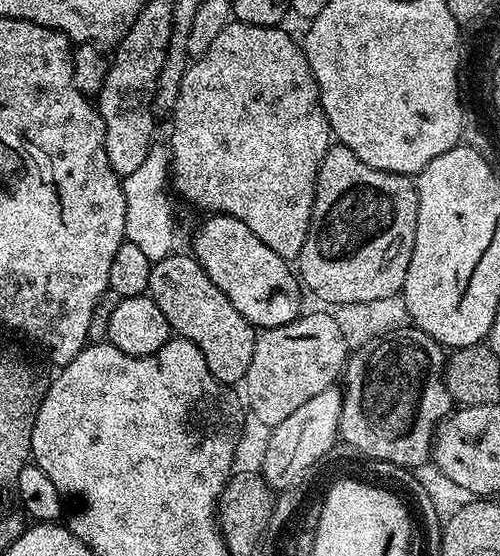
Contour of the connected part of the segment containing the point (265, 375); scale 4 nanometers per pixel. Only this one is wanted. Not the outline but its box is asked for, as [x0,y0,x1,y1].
[242,313,350,429]

